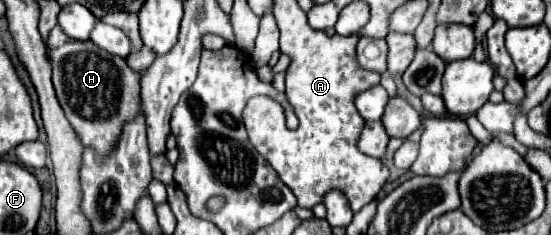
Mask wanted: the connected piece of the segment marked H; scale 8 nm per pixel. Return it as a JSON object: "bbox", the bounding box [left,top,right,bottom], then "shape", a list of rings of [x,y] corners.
{"bbox":[46,26,140,158],"shape":[[[58,26],[50,30],[46,46],[50,48],[56,98],[66,118],[70,120],[84,146],[94,146],[98,150],[98,156],[104,158],[114,148],[114,142],[118,140],[118,132],[122,132],[124,122],[134,118],[134,114],[138,112],[140,74],[136,74],[124,58],[108,54],[92,42],[72,40],[62,34]]]}

